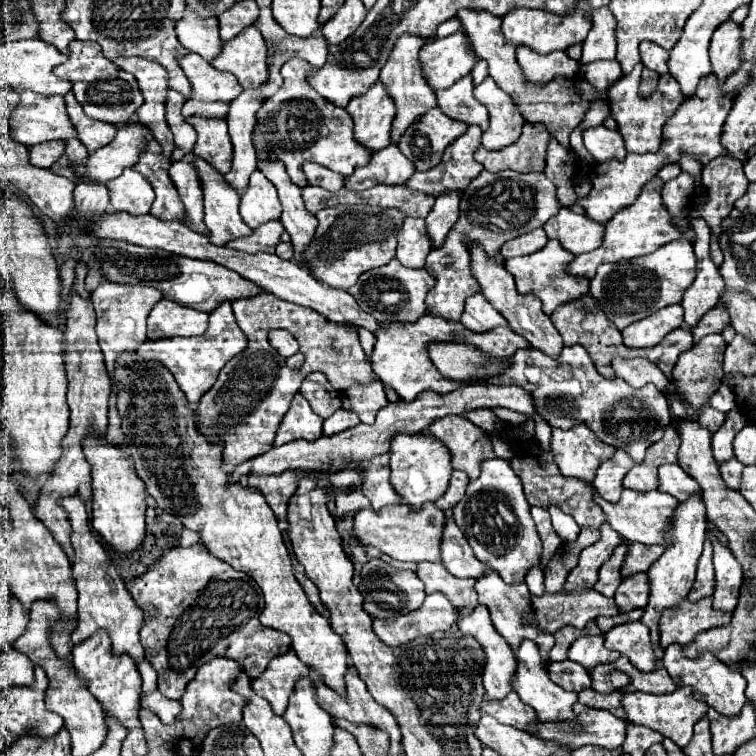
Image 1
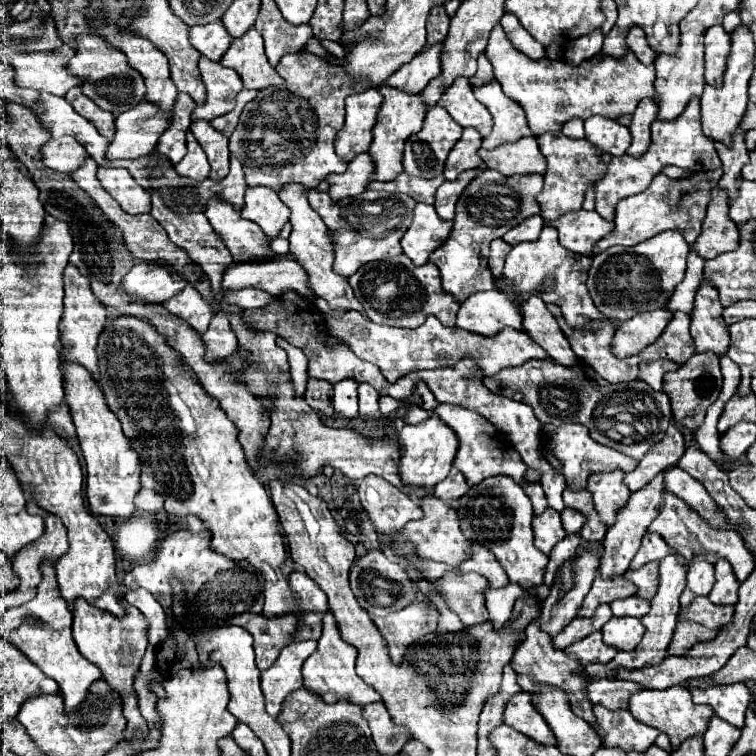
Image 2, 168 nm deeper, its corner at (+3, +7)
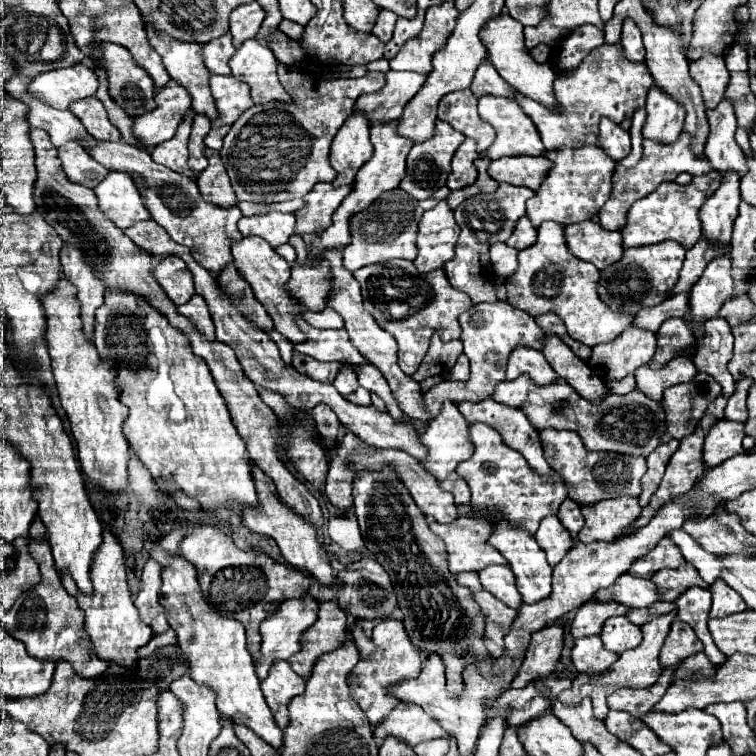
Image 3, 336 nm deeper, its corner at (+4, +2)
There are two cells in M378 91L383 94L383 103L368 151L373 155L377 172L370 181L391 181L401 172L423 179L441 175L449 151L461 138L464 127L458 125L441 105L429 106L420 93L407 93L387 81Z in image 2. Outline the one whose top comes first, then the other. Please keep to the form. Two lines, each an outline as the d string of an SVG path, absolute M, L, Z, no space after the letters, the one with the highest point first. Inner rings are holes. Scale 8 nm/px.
M383 82L378 88L383 94L382 109L379 110L377 124L373 131L373 142L369 148L369 154L373 155L377 172L370 181L391 181L398 177L398 173L404 172L402 165L404 143L414 133L418 133L423 125L425 114L430 108L422 94L407 93L398 86L392 86L389 82Z
M439 104L430 106L425 114L421 130L418 133L414 133L404 143L402 159L404 173L423 179L432 179L441 175L449 151L461 138L463 129L464 127L458 125L444 107Z

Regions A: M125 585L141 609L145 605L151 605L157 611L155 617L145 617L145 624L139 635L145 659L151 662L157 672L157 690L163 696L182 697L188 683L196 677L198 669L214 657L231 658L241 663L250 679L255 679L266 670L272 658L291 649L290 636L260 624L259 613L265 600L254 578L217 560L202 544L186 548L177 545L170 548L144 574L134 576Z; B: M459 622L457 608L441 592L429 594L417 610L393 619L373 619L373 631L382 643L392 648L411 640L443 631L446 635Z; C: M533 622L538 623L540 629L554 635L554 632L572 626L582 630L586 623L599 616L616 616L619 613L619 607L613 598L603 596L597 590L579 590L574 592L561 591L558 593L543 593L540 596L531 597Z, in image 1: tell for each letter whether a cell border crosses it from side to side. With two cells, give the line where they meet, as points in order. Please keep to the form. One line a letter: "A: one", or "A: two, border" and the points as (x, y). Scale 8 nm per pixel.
A: one
B: one
C: one

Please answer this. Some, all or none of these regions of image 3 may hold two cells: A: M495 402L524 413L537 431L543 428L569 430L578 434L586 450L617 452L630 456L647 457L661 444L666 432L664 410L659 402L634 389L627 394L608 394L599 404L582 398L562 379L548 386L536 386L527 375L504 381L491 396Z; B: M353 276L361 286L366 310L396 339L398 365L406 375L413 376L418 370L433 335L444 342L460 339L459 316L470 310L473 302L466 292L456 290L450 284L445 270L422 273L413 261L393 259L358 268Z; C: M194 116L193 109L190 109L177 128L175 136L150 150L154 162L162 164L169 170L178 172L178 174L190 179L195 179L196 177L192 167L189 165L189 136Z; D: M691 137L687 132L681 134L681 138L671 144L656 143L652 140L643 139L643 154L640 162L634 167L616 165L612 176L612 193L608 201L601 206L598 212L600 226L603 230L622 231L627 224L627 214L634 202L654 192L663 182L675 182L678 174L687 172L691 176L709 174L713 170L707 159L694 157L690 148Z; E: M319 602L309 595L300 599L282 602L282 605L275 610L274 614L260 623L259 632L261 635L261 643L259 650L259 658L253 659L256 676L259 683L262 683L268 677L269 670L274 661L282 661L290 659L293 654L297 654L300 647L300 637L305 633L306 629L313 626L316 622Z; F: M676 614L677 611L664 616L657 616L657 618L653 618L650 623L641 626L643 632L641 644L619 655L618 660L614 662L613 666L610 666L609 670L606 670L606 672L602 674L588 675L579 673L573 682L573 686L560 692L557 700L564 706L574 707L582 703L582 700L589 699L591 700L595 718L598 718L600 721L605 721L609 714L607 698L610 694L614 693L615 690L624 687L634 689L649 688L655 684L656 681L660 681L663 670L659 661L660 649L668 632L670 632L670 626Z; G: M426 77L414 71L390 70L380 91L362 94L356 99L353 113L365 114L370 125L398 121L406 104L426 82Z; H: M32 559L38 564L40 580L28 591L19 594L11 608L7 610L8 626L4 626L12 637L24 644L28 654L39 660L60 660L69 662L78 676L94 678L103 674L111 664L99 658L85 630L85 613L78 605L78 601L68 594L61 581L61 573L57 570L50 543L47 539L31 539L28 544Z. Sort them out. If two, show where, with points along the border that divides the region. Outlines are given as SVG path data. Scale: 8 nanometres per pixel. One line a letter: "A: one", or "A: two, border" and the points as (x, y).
A: one
B: one
C: one
D: one
E: one
F: one
G: one
H: one

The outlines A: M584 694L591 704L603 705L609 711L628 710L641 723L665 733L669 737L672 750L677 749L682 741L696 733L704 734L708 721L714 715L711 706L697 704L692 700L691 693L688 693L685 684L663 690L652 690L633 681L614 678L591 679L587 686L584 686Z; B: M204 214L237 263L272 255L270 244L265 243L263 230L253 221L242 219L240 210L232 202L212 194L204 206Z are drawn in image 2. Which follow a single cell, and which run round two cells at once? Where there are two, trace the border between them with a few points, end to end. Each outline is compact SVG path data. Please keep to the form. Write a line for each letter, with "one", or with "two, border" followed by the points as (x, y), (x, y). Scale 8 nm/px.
A: two, border (643, 688), (637, 690), (628, 698), (628, 709)
B: one

